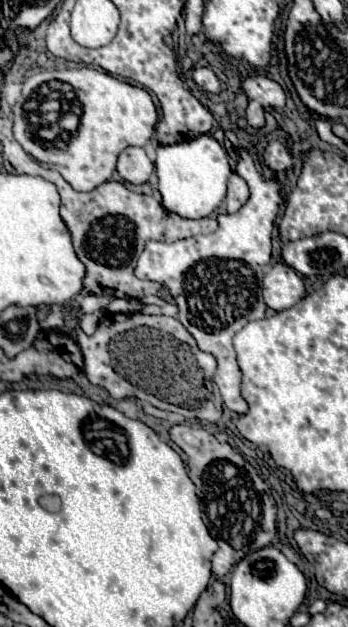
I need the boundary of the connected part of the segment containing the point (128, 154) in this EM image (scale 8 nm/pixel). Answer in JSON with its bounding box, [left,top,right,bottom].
[117,147,155,185]

